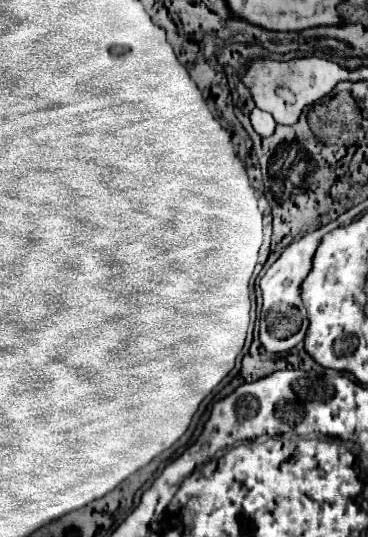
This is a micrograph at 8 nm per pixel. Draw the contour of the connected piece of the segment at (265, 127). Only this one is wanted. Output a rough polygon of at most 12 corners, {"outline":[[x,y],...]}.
{"outline":[[250,111],[250,123],[262,137],[270,137],[276,127],[270,113]]}

